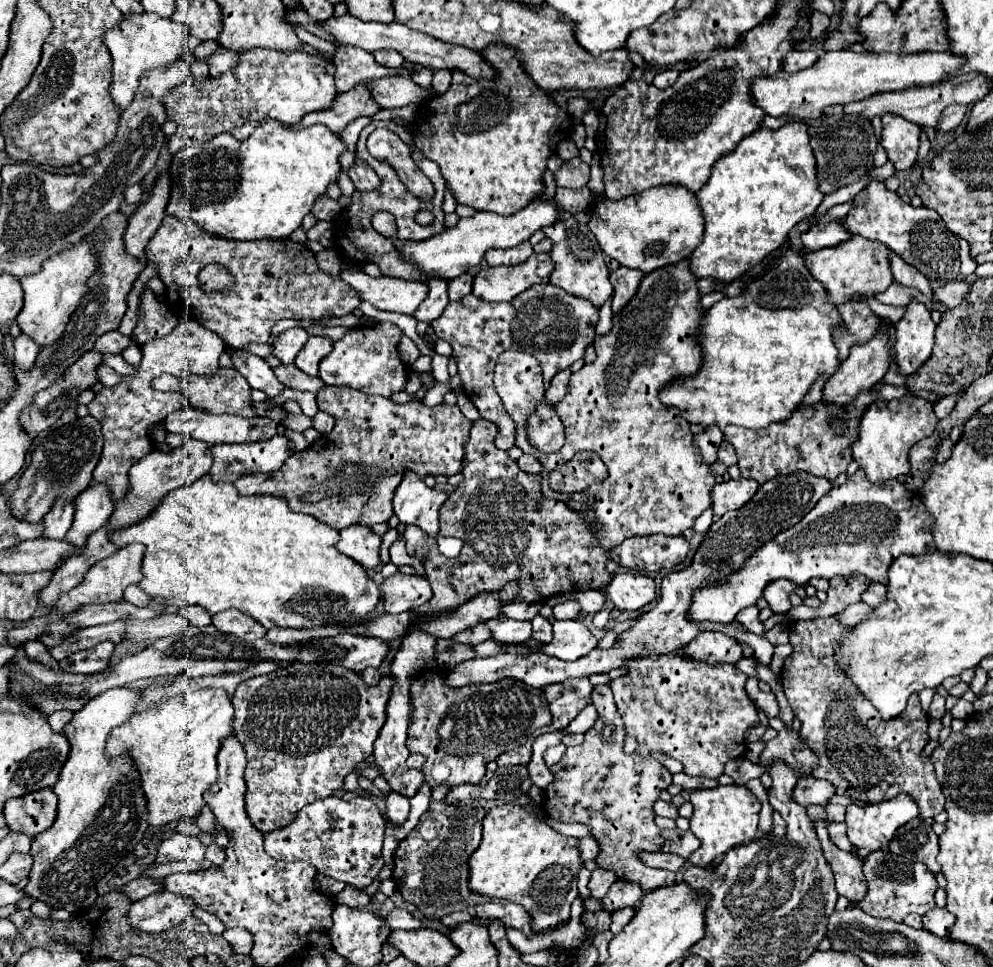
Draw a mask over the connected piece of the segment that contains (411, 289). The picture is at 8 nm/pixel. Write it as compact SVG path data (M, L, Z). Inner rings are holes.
M348 267L340 273L360 299L368 301L376 309L396 311L412 315L428 295L428 285L422 281L404 281L398 277L370 277L362 269Z

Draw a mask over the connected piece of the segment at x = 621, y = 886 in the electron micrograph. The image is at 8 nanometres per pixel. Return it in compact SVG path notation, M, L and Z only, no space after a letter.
M618 879L610 891L606 893L606 897L602 899L602 907L606 911L616 911L620 907L638 907L638 901L642 899L642 887L638 883L630 883L630 881L622 881Z

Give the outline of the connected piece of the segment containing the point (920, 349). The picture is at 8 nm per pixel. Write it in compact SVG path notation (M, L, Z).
M910 301L904 317L896 323L896 363L902 375L914 373L932 353L936 323L924 303Z

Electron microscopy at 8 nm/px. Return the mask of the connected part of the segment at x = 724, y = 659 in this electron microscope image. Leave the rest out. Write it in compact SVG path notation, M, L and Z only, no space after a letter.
M702 631L688 643L686 655L710 663L736 663L742 659L742 645L724 633Z

